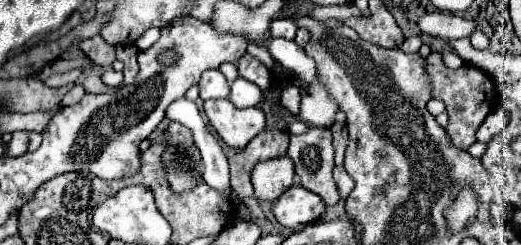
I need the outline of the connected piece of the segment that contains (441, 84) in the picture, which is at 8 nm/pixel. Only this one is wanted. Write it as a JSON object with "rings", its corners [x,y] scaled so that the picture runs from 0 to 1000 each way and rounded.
{"rings":[[[831,212],[820,237],[820,253],[823,253],[827,343],[831,343],[831,400],[843,400],[843,408],[850,408],[858,424],[858,465],[862,465],[858,547],[862,547],[869,596],[877,596],[881,612],[896,612],[916,571],[912,539],[927,506],[931,473],[954,437],[954,429],[939,429],[939,416],[940,424],[950,424],[950,416],[960,412],[960,429],[964,424],[960,396],[950,371],[950,343],[939,302],[931,302],[916,269],[889,261],[877,286],[858,278],[850,261],[843,212]]]}

